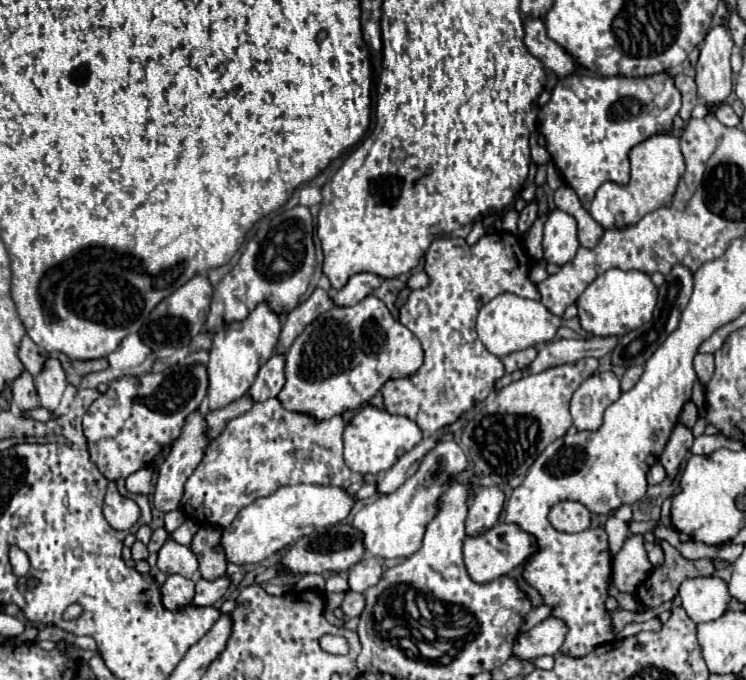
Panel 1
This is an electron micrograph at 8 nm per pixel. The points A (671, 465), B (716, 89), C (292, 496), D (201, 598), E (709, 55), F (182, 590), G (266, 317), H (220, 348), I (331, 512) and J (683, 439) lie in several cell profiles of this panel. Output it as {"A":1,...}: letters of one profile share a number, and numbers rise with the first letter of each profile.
{"A":1,"B":2,"C":3,"D":4,"E":2,"F":5,"G":6,"H":6,"I":3,"J":1}

